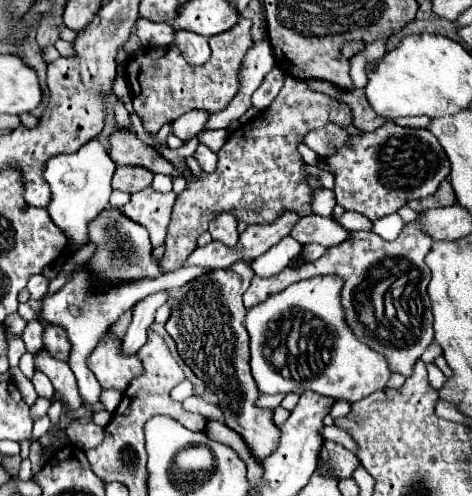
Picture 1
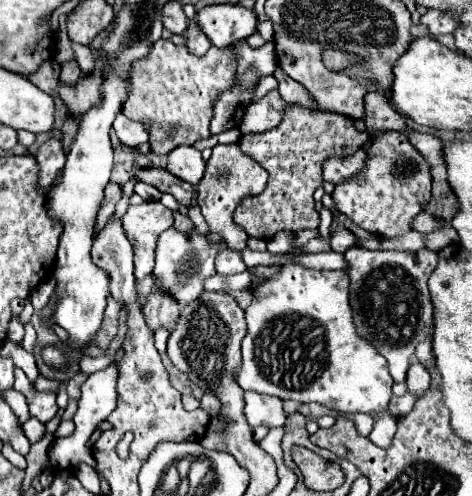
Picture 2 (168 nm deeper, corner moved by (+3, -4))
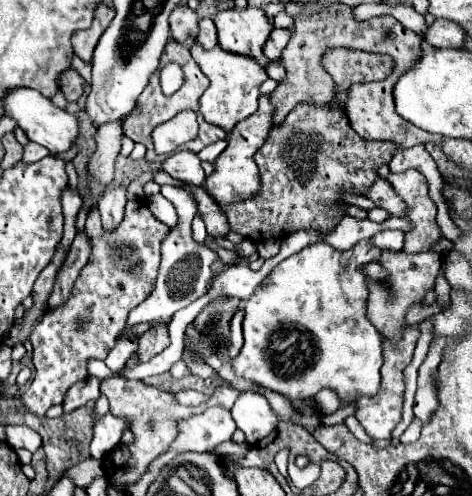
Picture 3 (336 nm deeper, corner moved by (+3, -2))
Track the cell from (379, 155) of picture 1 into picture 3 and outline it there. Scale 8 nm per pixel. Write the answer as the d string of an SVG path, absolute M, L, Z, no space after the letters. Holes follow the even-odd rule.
M406 170L400 174L390 174L388 182L394 186L398 196L408 204L410 212L406 218L414 222L414 230L406 232L404 252L420 254L434 248L442 238L442 232L436 224L436 206L428 198L428 182L418 170Z

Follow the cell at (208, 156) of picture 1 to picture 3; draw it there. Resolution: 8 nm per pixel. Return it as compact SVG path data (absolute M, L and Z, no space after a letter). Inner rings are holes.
M178 150L172 156L168 156L160 170L168 172L172 178L178 178L190 186L200 186L204 182L204 170L200 166L200 160L194 152Z

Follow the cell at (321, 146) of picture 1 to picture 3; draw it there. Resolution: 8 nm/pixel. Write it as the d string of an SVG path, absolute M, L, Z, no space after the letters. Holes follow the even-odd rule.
M376 178L376 182L368 188L366 196L368 196L378 208L384 208L384 210L390 212L392 216L404 216L404 202L398 198L398 194L392 190L392 186L388 186L386 180Z

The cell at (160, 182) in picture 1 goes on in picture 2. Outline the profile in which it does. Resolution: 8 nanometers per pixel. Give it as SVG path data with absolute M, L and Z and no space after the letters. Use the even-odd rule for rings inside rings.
M136 182L134 192L140 194L144 200L158 200L158 198L162 196L160 190L156 190L154 186L148 186L148 184L144 184L144 182Z

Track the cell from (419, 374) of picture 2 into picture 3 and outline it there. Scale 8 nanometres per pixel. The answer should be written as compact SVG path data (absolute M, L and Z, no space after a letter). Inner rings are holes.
M414 418L414 422L406 428L406 432L400 436L400 442L402 444L412 444L412 442L416 442L418 440L418 436L420 436L420 430L422 430L422 422L418 420L418 418Z

